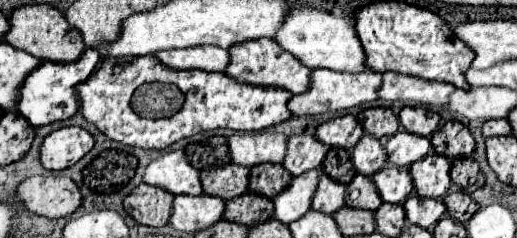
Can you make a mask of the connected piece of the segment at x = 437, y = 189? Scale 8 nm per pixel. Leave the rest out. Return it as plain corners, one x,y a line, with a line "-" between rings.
429,153
425,161
417,161
417,165
411,165
409,171
413,175
415,189
421,197
441,199
447,195
451,187
449,169
451,169
451,163
445,157
437,153

